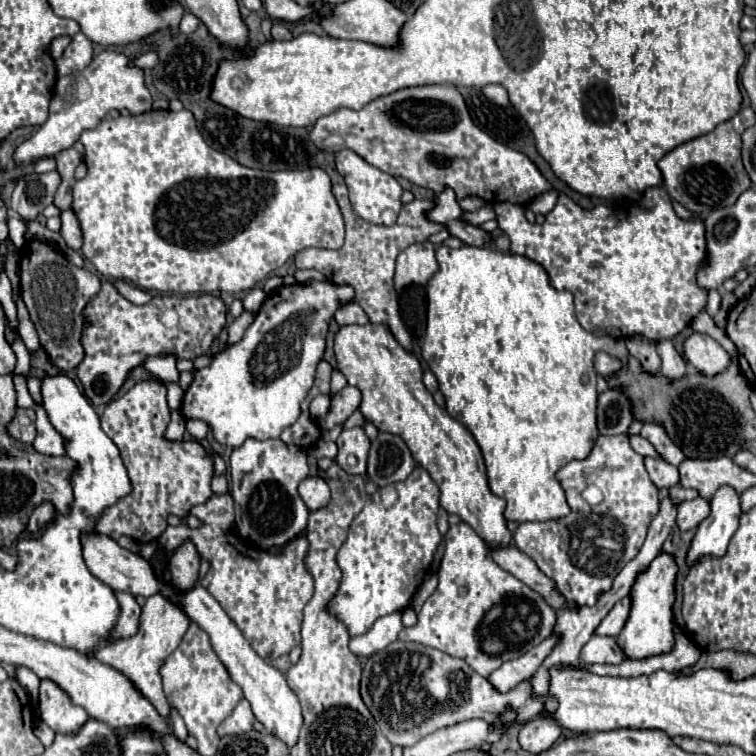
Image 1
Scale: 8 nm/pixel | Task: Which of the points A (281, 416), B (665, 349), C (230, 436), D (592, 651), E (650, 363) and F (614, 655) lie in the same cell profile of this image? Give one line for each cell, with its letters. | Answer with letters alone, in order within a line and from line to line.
A C
B
D F
E

